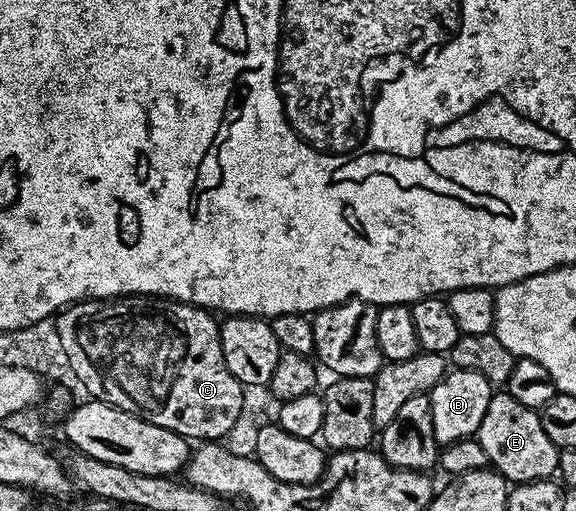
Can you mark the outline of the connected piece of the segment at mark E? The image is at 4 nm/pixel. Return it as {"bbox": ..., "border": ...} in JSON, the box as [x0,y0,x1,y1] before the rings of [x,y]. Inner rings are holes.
{"bbox":[476,391,559,484],"border":[[[495,391],[484,422],[480,422],[476,439],[484,446],[493,471],[514,484],[527,484],[533,480],[548,480],[557,473],[559,448],[544,434],[541,415],[535,409],[524,406],[512,398],[509,391]]]}

